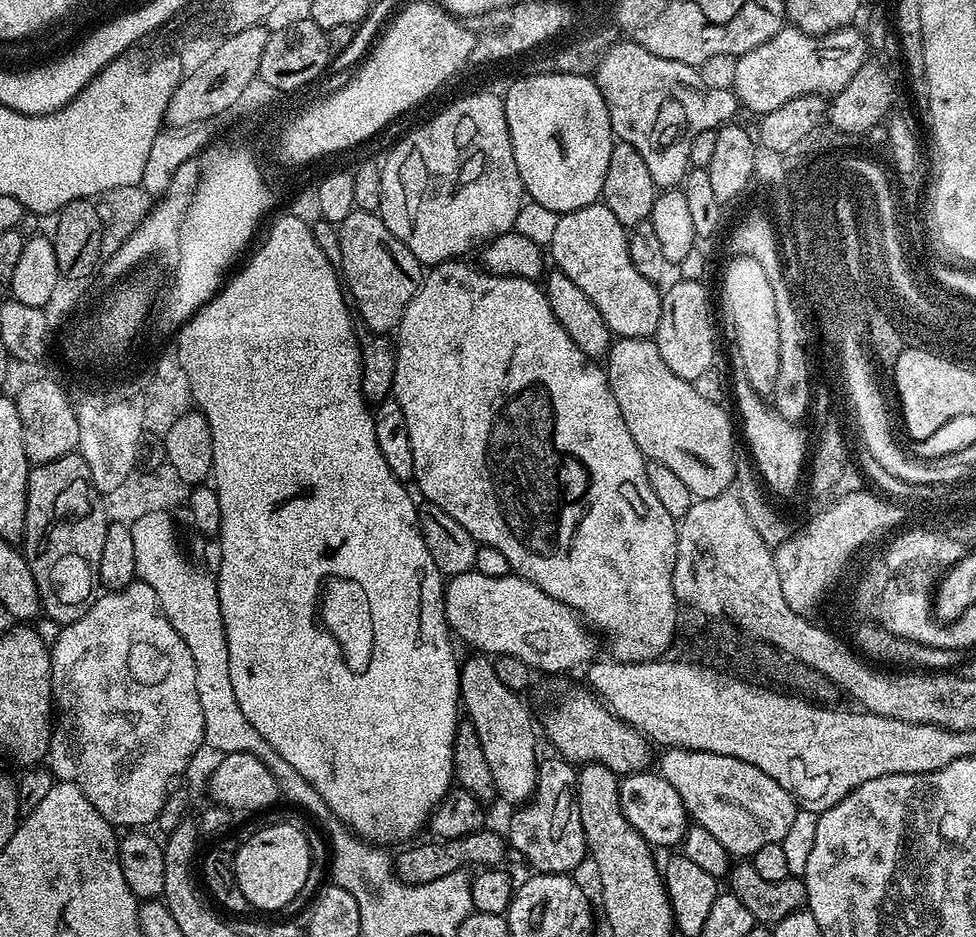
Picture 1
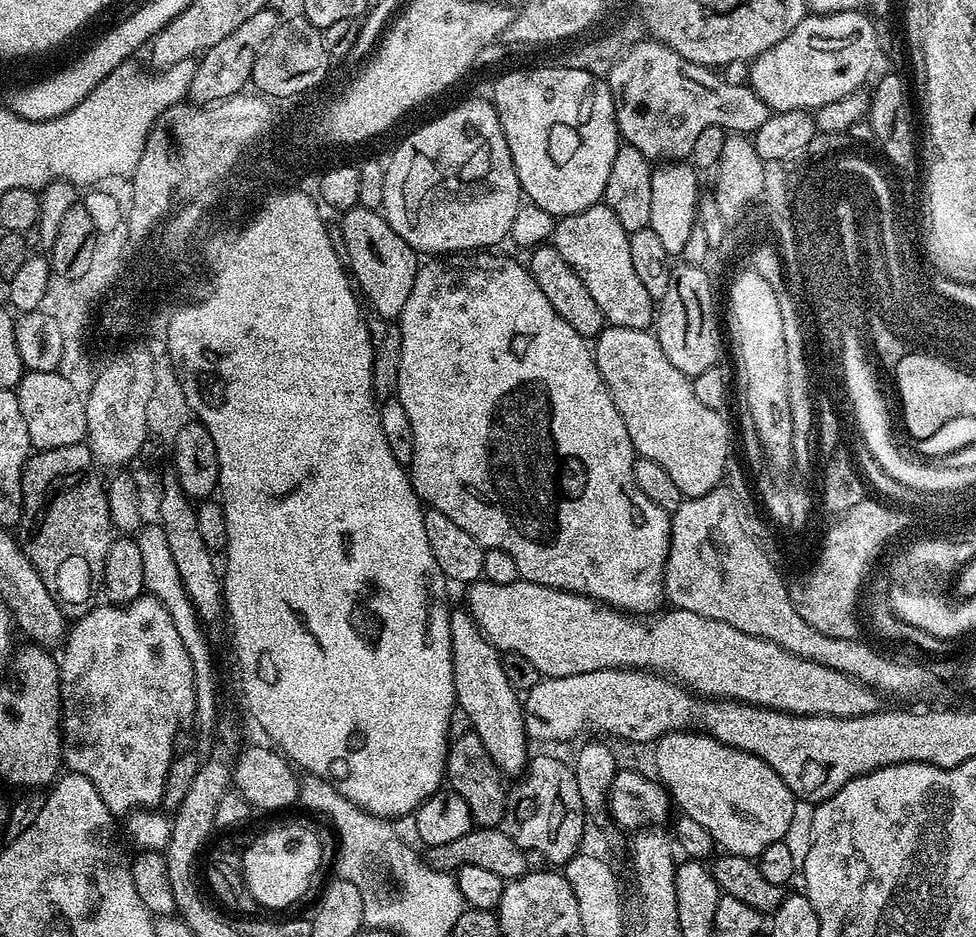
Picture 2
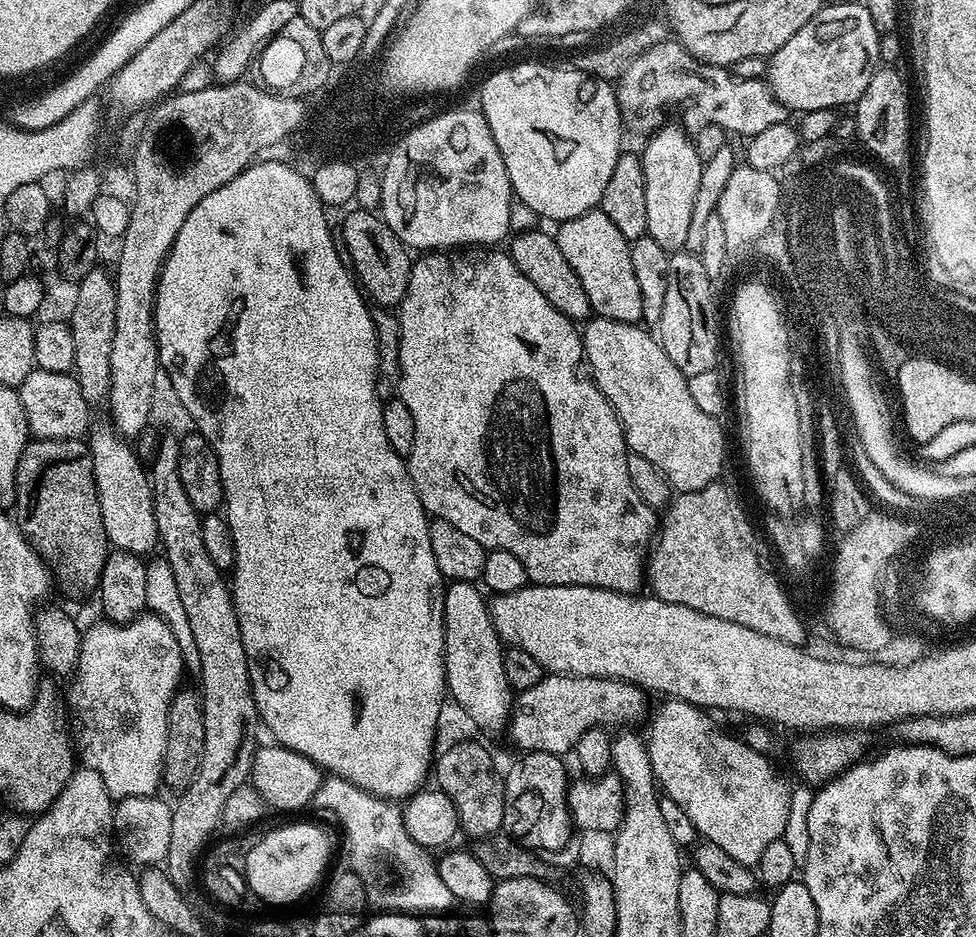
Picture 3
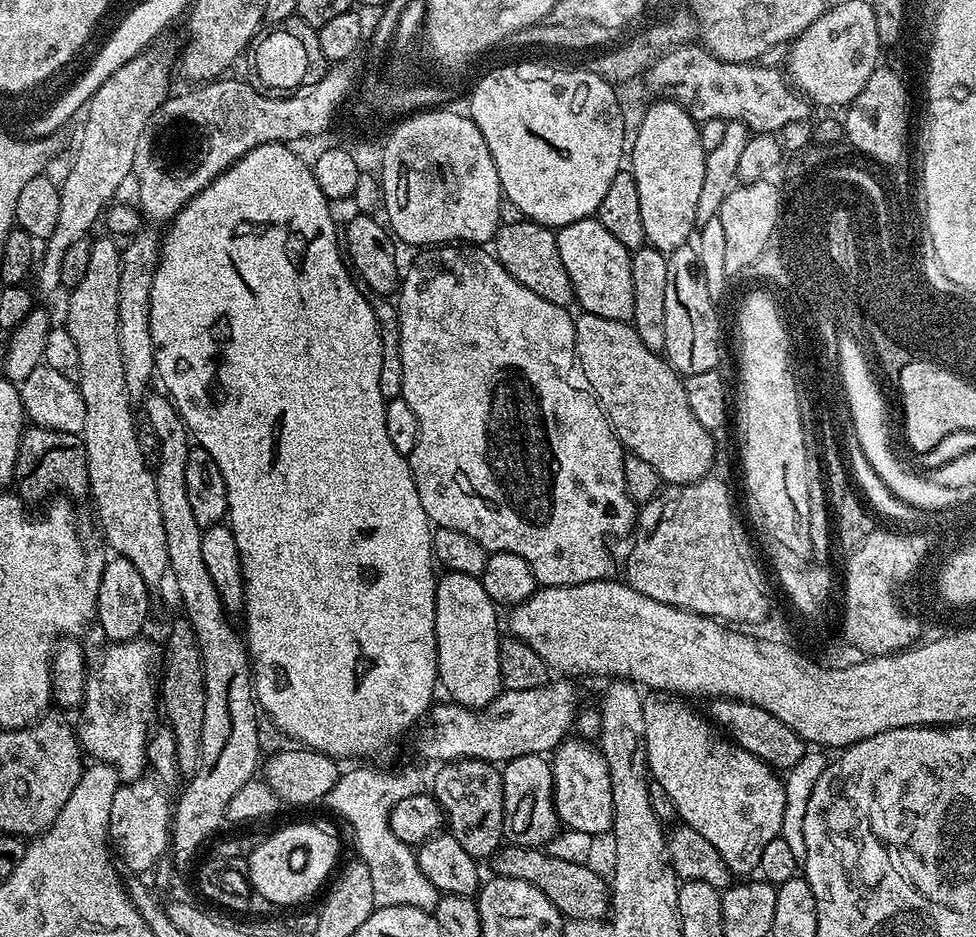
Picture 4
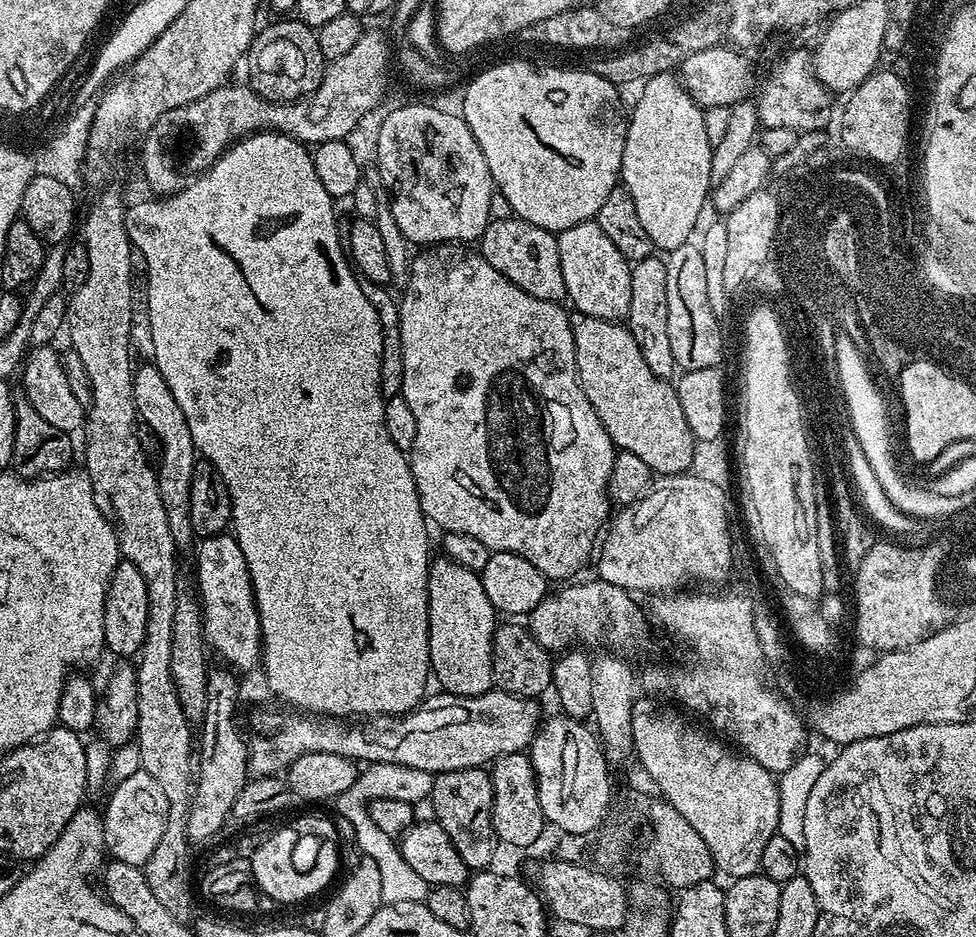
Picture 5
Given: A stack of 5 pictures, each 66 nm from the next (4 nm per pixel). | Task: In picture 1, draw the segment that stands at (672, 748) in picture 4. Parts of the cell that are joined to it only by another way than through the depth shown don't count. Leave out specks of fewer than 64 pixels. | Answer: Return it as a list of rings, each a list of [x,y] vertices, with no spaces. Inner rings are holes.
[[[669,747],[660,756],[658,771],[674,790],[688,810],[689,817],[697,825],[710,830],[718,838],[725,850],[736,858],[750,858],[762,846],[778,844],[786,838],[786,833],[794,823],[798,811],[798,802],[770,774],[762,774],[758,766],[750,766],[750,762],[742,762],[742,758],[730,758],[726,754],[713,752],[692,752],[689,748]]]

